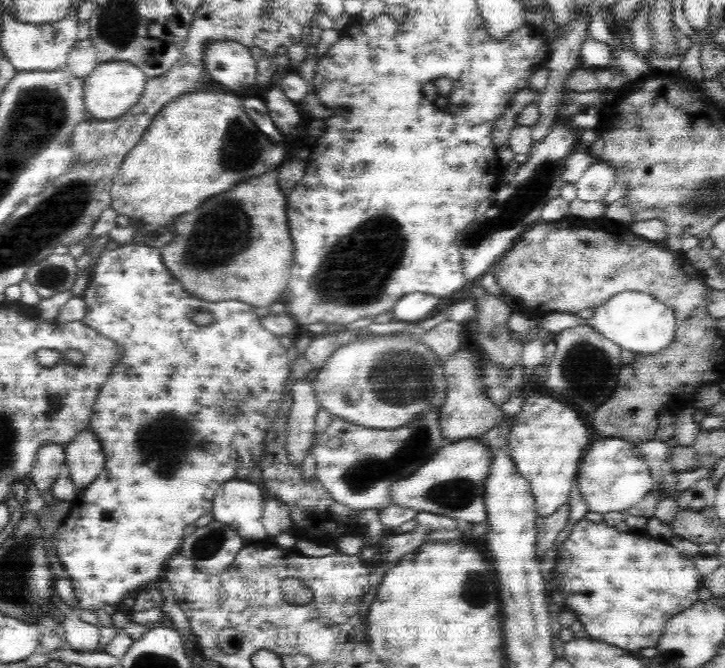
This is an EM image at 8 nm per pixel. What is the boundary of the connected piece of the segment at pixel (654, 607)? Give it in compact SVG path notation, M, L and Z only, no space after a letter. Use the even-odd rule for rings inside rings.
M582 519L574 524L569 531L561 538L557 543L559 550L556 556L556 566L554 569L560 571L560 576L556 582L556 589L562 591L565 595L564 607L569 607L579 620L584 625L584 630L588 637L594 640L602 640L602 642L608 642L608 644L614 644L614 646L625 649L627 652L633 652L642 650L646 647L656 647L659 642L665 628L665 624L672 617L688 610L692 604L698 601L698 590L700 589L700 580L702 576L696 569L695 561L687 558L674 547L670 542L662 544L662 542L656 542L652 538L644 538L644 536L634 536L634 534L626 534L626 532L618 532L616 528L610 528L604 522L595 524L588 519Z

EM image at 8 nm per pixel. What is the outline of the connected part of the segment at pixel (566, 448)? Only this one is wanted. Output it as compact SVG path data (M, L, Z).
M545 392L528 395L519 413L513 417L508 436L510 456L517 472L530 484L538 516L546 518L568 503L573 481L577 482L579 466L589 448L588 440L594 440L580 418L582 416L572 405Z

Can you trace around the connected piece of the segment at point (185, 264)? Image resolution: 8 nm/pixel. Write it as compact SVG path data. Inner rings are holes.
M276 169L212 196L196 212L186 212L172 223L176 236L159 251L164 265L186 292L213 303L240 298L252 306L280 304L293 264L294 247L287 219L287 197L280 190Z

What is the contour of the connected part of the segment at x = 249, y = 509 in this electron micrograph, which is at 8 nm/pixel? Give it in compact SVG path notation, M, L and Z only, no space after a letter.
M232 480L223 483L212 502L214 520L236 531L243 541L259 541L268 535L261 516L265 502L261 483Z

